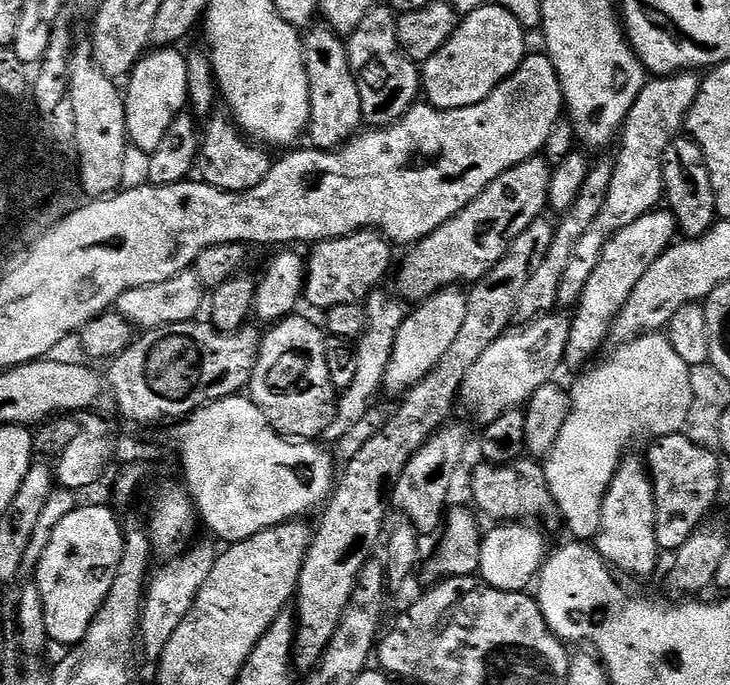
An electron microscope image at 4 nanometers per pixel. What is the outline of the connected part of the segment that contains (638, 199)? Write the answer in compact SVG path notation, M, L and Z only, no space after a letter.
M695 71L649 79L638 94L634 106L630 106L630 114L624 119L618 137L620 153L614 156L610 194L606 194L606 203L598 213L598 219L591 224L590 230L586 230L570 254L568 268L558 286L558 305L579 304L580 296L586 290L586 282L590 282L590 274L594 274L598 262L602 262L602 250L606 250L606 242L610 242L618 230L630 226L630 222L638 222L638 218L647 212L657 211L661 207L665 199L663 156L672 140L681 135L688 112L694 106L694 98L698 98L700 93L700 82L701 77Z

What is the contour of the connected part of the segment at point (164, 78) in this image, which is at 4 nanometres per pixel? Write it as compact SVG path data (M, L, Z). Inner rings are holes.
M160 46L140 57L127 77L124 105L126 106L126 130L131 147L146 153L158 150L170 122L188 108L186 66L188 57L176 46Z

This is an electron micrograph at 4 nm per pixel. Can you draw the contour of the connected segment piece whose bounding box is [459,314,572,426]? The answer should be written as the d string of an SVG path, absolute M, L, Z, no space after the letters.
M545 314L523 326L513 327L494 342L478 358L470 374L466 374L466 382L460 388L459 399L462 408L469 412L480 426L494 422L506 410L518 408L528 403L531 396L548 381L551 381L565 363L564 355L570 338L572 321L566 315Z

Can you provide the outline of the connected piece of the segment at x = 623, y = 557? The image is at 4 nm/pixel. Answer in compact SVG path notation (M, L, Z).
M633 454L625 455L620 461L618 470L610 482L602 502L602 522L600 532L596 535L594 547L600 557L613 569L621 573L629 572L632 576L648 576L656 568L656 563L662 557L662 549L656 541L656 489L652 487L652 477L646 467L645 461Z

